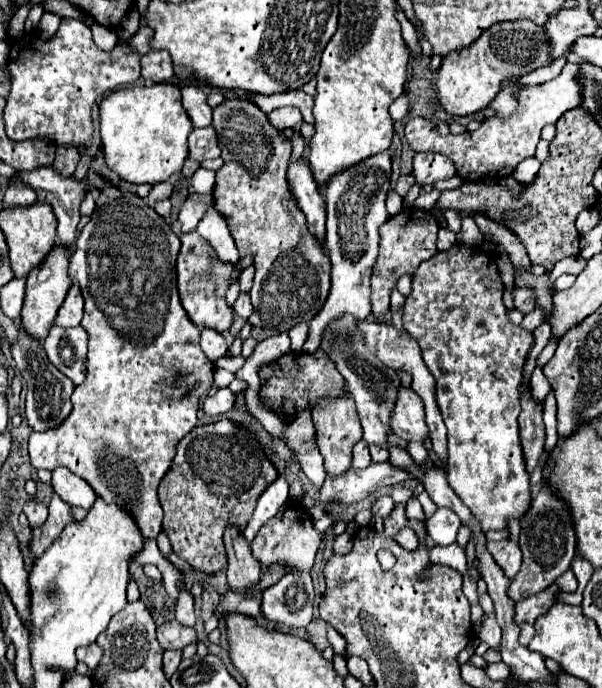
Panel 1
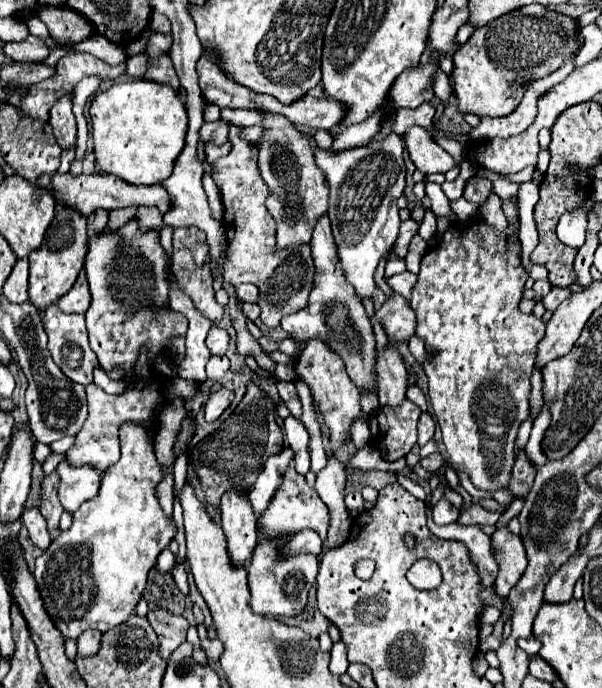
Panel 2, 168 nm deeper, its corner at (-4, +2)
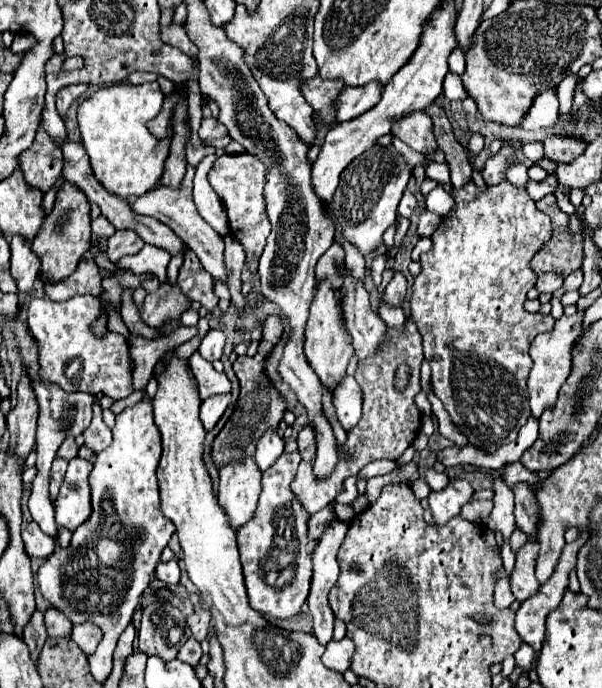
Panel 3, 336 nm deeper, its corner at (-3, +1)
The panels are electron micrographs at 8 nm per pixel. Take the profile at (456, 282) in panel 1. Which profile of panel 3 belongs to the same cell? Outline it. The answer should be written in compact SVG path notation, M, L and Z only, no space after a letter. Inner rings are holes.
M473 181L461 189L449 191L455 199L453 209L443 217L431 235L433 249L421 253L421 273L413 283L411 319L423 335L425 359L431 365L433 393L443 401L453 423L469 443L479 449L495 451L517 439L519 429L527 423L527 373L533 365L529 347L535 335L549 331L555 323L551 315L531 315L523 309L527 291L535 285L537 275L529 267L533 255L551 239L551 219L535 207L527 191L501 181L479 189Z

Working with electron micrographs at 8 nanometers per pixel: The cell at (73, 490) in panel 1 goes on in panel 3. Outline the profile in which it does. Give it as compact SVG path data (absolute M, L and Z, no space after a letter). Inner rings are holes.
M71 459L65 473L65 481L55 499L55 519L59 527L69 529L71 533L91 517L91 489L89 473L93 469L91 461Z

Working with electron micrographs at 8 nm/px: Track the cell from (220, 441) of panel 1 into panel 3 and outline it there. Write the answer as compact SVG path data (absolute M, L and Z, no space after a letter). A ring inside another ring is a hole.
M269 315L265 319L263 325L263 339L259 343L259 351L255 357L237 357L237 361L233 363L233 371L241 383L241 393L239 393L239 401L235 405L233 415L229 417L227 425L221 429L221 433L215 437L213 441L213 461L217 467L223 467L223 463L231 461L231 459L239 459L239 457L253 457L255 453L255 441L259 439L259 433L263 433L263 429L271 429L271 425L279 425L279 421L283 419L285 413L285 401L281 399L279 391L273 387L273 383L269 381L267 373L265 373L265 359L269 357L269 353L273 351L273 347L279 343L283 335L283 323L279 315Z

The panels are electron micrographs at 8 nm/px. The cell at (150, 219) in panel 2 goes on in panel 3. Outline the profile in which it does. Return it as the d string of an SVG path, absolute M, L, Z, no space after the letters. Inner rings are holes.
M115 231L115 235L109 237L109 249L107 249L107 257L109 261L117 263L121 257L125 255L135 255L143 249L143 239L137 237L137 233L119 233Z

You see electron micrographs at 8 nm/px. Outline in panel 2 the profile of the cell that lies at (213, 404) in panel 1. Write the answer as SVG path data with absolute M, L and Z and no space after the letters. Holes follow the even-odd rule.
M222 388L218 392L212 392L204 404L204 412L206 412L206 420L214 422L216 418L222 416L222 412L230 406L230 402L234 400L234 392L228 388Z

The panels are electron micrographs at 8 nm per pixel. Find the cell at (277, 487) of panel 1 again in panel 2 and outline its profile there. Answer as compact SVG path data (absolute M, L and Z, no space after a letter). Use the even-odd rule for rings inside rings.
M284 448L280 454L270 456L268 462L264 464L256 484L252 486L252 490L248 494L248 500L250 500L256 516L260 516L260 512L264 512L268 508L268 504L272 502L272 496L280 488L292 458L294 458L294 452L290 448Z

